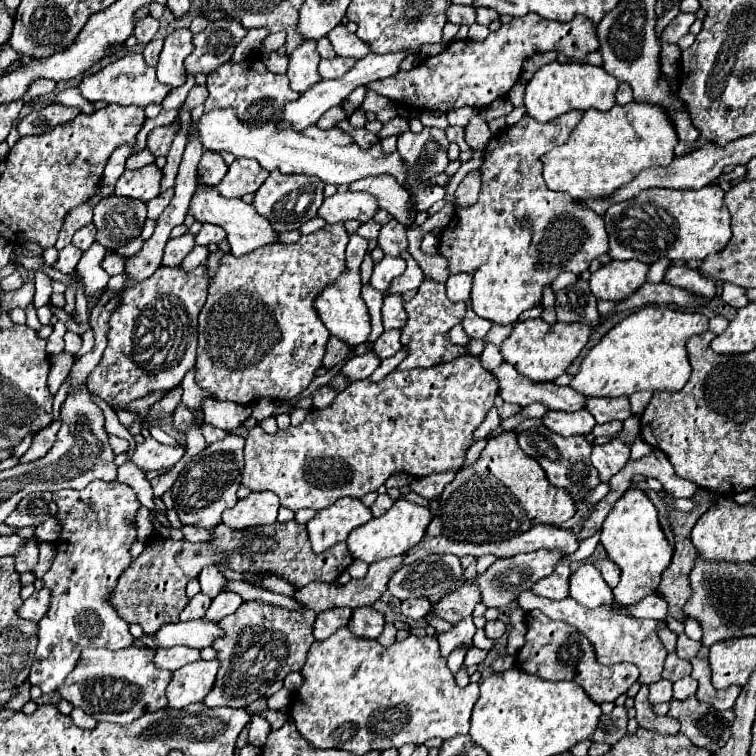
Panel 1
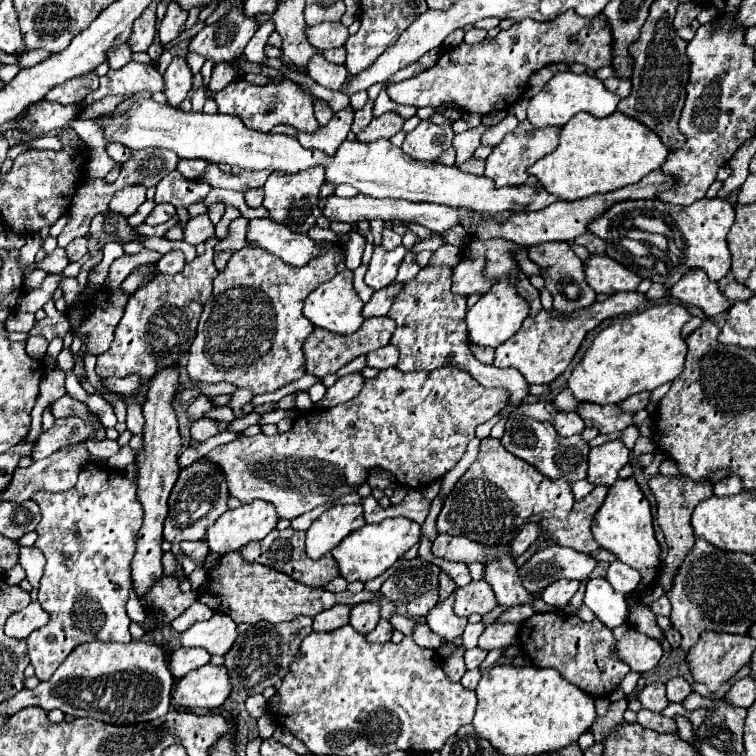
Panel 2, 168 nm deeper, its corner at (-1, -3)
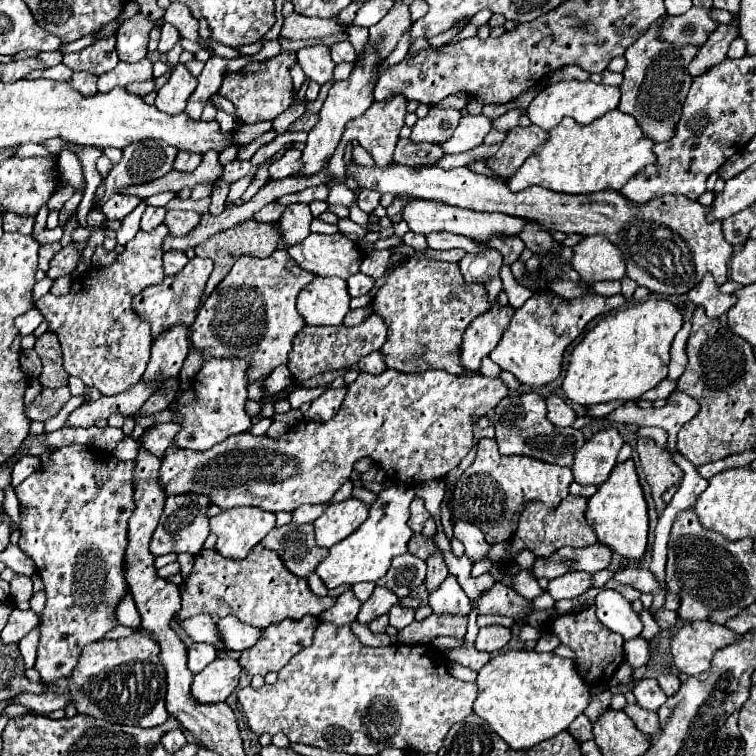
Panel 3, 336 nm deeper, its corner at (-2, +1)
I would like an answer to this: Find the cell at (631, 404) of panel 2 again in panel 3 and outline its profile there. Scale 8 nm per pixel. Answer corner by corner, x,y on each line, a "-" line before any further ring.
664,378
658,386
654,386
650,392
646,392
646,394
642,396
642,400
650,400
650,402
654,402
654,400
660,400
660,398
668,398
674,390
676,390
676,382

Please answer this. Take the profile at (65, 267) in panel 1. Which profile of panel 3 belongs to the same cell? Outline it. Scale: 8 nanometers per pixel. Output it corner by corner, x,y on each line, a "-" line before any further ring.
60,242
40,246
40,250
38,250
38,268
46,272
46,270
48,270
48,262
50,262
50,260
52,260
52,256
54,256
56,252
60,252
60,250
62,250

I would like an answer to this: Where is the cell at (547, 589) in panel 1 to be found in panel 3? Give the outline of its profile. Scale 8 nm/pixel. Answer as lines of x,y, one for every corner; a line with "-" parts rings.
568,572
564,576
550,580
548,592
554,600
562,600
562,598
572,600
572,598
582,596
590,588
592,588
592,574
590,572

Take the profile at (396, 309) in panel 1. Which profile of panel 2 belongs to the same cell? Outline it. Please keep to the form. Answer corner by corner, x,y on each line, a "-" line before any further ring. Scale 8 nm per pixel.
373,316
363,322
363,326
353,336
341,336
335,332
325,332
323,328
315,328
313,334
305,340
305,356
307,356
307,372
315,374
319,378
327,374
335,374
341,366
351,362
353,358
373,352
381,346
387,346
391,342
391,336
395,332
395,320
389,320
389,316

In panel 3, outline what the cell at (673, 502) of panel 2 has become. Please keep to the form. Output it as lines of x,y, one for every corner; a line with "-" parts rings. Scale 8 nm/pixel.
638,438
636,450
640,456
642,470
646,474
646,482
652,488
652,498
656,502
656,510
660,514
666,508
664,500
660,498
662,492
666,492
670,486
680,484
684,478
684,472
678,464
674,464
672,454
666,448
658,448
654,444
654,440
650,440
650,438

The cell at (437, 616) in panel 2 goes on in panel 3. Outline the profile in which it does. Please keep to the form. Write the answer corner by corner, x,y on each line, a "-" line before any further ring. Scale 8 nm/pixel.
448,574
446,580
434,592
428,592
428,596
430,596
428,604
434,608
434,614
462,614
462,616
468,616
470,610
472,610
468,596
464,594
456,576
452,576
452,574

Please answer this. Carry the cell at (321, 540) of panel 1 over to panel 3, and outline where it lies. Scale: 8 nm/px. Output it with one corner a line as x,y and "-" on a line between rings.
348,498
338,504
330,504
324,514
314,520
316,544
332,548
334,544
348,538
364,520
368,518
368,508
358,498

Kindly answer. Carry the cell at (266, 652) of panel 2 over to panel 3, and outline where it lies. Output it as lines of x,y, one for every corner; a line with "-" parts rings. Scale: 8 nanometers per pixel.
304,616
302,620
284,620
282,624
264,628
262,640
258,640
254,648
242,652
242,658
238,660
240,666
252,676
278,672
294,654
312,644
318,624
318,618

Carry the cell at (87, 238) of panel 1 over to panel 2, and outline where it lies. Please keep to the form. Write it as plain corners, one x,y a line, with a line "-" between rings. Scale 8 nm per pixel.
81,236
81,238
71,240
71,244
67,246
67,256
69,256
69,260
71,260
71,262
77,262
77,260
81,260
85,254
87,254
87,236

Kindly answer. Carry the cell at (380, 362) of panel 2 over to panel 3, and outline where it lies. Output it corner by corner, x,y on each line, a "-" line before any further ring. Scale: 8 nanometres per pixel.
374,352
374,354
368,354
366,358
362,358
358,362
358,368
360,368
360,372
378,376
378,372
384,372
386,370
386,364
382,364
382,360
384,360
384,356
380,356
378,352

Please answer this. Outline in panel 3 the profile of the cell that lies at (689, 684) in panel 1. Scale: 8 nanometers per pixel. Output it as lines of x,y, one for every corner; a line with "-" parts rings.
672,672
660,674
660,676
656,678
656,682
658,682
658,686
662,688
662,692
664,692
666,696
672,696
672,694
678,692
678,688
680,688
680,680
678,680
678,676
672,674

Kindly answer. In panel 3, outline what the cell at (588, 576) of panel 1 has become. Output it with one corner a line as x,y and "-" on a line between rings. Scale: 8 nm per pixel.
602,590
596,596
596,616
606,628
618,632
624,640
640,636
642,632
638,614
632,610
630,602
616,590

